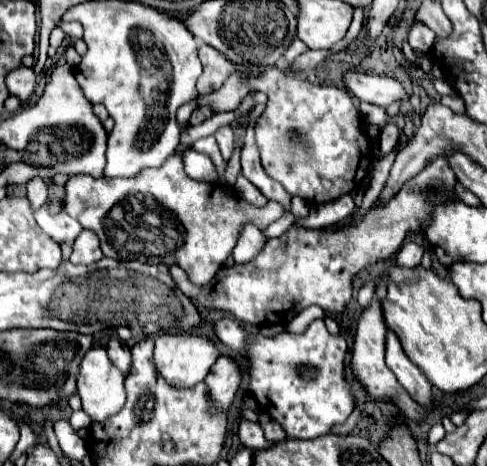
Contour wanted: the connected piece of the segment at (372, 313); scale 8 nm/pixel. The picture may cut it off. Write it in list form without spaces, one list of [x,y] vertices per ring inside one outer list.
[[[384,280],[378,282],[380,284],[380,292],[376,292],[374,300],[372,300],[372,306],[368,310],[364,310],[360,322],[358,322],[358,328],[356,328],[356,338],[354,338],[354,354],[352,354],[352,362],[350,362],[350,368],[354,372],[354,376],[366,386],[366,390],[376,396],[376,398],[384,398],[388,402],[396,402],[396,406],[400,406],[404,410],[404,414],[408,416],[410,422],[416,422],[416,424],[422,424],[426,420],[426,412],[424,408],[420,408],[420,404],[412,402],[412,398],[404,392],[404,388],[400,388],[396,376],[392,374],[392,370],[386,366],[384,362],[384,352],[386,352],[386,346],[384,346],[384,334],[386,334],[386,328],[384,328],[384,318],[380,316],[380,296],[384,296]]]

